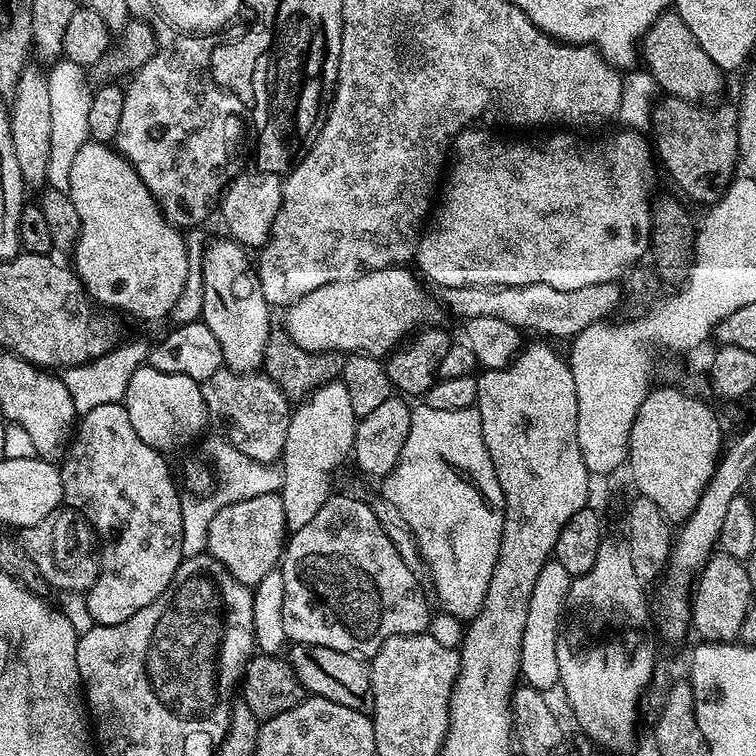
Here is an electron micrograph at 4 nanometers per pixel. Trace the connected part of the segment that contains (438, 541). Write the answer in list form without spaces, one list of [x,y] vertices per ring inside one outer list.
[[[423,406],[413,407],[410,434],[402,446],[400,460],[397,462],[395,470],[392,471],[392,475],[383,477],[382,484],[384,484],[384,492],[388,495],[389,502],[396,504],[397,510],[400,511],[399,519],[416,535],[416,545],[420,547],[420,555],[424,557],[430,572],[432,568],[432,580],[436,583],[436,592],[440,595],[441,602],[456,616],[465,616],[465,618],[475,616],[484,604],[490,580],[496,570],[496,564],[500,560],[500,539],[504,534],[504,491],[498,482],[494,462],[484,445],[480,429],[479,408],[473,406],[466,410],[430,410]]]

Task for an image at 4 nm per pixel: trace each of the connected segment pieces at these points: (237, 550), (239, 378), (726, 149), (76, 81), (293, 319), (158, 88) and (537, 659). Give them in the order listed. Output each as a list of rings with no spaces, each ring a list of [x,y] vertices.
[[[275,492],[225,503],[209,526],[207,551],[238,582],[254,586],[281,563],[289,535],[286,511]]]
[[[222,367],[202,387],[208,415],[224,427],[229,443],[258,463],[272,466],[281,459],[294,408],[270,377],[259,371],[232,372]]]
[[[665,95],[663,99],[657,99],[650,108],[650,140],[659,163],[660,160],[664,163],[669,178],[685,192],[683,195],[693,205],[711,206],[718,203],[738,172],[737,109],[733,105],[731,108],[720,103],[705,106],[677,96]]]
[[[61,58],[55,61],[47,73],[50,86],[50,162],[46,184],[47,187],[68,192],[72,186],[74,156],[90,140],[86,118],[90,114],[93,89],[88,88],[85,69],[69,60]]]
[[[408,266],[374,268],[365,270],[351,280],[334,282],[318,290],[310,290],[302,298],[287,305],[282,321],[284,331],[294,338],[300,346],[311,352],[342,352],[345,354],[363,354],[384,358],[401,342],[417,331],[418,326],[432,326],[437,323],[436,315],[442,312],[441,305],[424,293],[425,285],[418,279],[417,273]]]
[[[167,22],[161,25],[156,28],[156,53],[131,73],[132,81],[124,88],[122,123],[118,126],[114,147],[117,152],[124,148],[121,156],[132,152],[132,156],[140,160],[137,174],[156,197],[164,219],[181,230],[188,230],[200,226],[208,211],[211,208],[213,211],[218,197],[233,175],[234,169],[228,165],[228,151],[232,148],[232,119],[236,111],[241,111],[242,105],[237,96],[216,87],[208,70],[213,45],[207,44],[203,35],[181,32]]]
[[[551,560],[544,564],[542,574],[531,595],[530,610],[527,614],[526,630],[520,651],[520,671],[523,681],[532,688],[543,692],[556,688],[560,681],[560,667],[557,660],[562,619],[566,610],[567,596],[572,577],[561,563]]]

